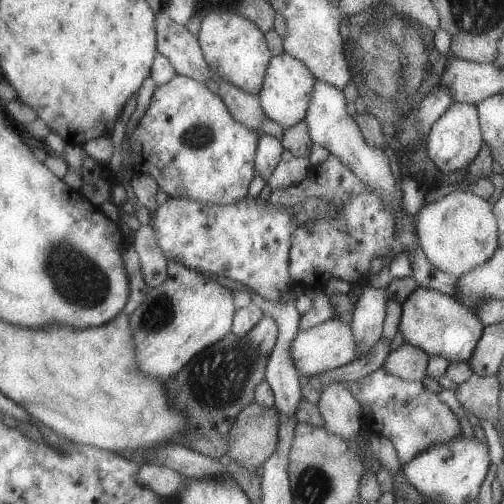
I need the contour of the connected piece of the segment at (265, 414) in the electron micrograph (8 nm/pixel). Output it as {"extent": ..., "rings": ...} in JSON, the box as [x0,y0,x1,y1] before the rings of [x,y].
{"extent":[228,400,279,472],"rings":[[[255,400],[245,406],[238,413],[232,428],[229,430],[230,440],[228,440],[228,446],[230,446],[230,452],[228,452],[228,460],[238,462],[246,470],[260,472],[263,464],[277,447],[279,422],[279,412],[275,406],[271,409],[265,409]]]}

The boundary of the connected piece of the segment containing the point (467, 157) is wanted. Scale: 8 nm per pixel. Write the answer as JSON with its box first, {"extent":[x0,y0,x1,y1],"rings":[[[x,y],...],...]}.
{"extent":[426,103,484,176],"rings":[[[468,103],[452,104],[434,123],[426,141],[429,157],[435,164],[438,173],[450,176],[456,171],[467,170],[470,162],[478,156],[484,142],[477,106]]]}

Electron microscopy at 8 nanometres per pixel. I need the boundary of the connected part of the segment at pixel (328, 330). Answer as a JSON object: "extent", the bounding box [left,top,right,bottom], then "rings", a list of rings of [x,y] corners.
{"extent":[289,317,357,377],"rings":[[[338,317],[314,327],[299,329],[289,346],[289,353],[299,374],[307,377],[347,365],[357,358],[356,341],[351,326],[341,322]]]}

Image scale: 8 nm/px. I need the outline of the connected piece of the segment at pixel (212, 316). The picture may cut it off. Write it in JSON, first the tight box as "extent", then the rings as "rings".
{"extent":[130,258,237,380],"rings":[[[167,258],[168,278],[160,285],[151,288],[139,307],[130,314],[131,331],[134,333],[135,357],[138,370],[150,378],[168,380],[176,376],[188,364],[192,357],[209,346],[214,346],[224,336],[231,333],[233,318],[237,308],[233,301],[233,292],[218,282],[205,278],[194,269],[185,267],[175,258]]]}

